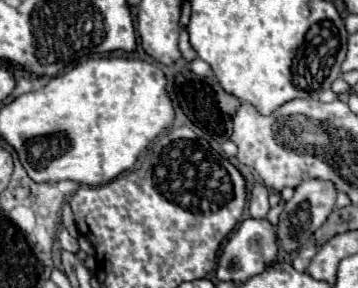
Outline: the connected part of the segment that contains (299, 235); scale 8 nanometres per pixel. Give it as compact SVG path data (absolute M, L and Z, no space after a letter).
M308 178L302 184L296 186L294 196L284 204L284 210L282 210L280 222L278 222L278 238L280 238L282 248L286 252L292 252L292 250L308 244L312 234L326 222L328 214L332 212L336 196L338 196L338 190L336 190L334 182L326 182L326 180L318 180L318 178Z

